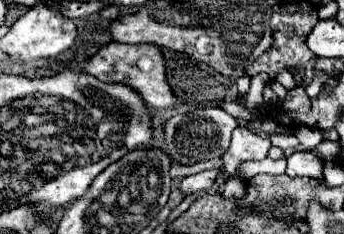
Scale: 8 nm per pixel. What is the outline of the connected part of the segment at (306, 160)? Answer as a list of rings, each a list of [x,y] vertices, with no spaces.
[[[296,151],[286,161],[288,161],[286,175],[290,177],[324,179],[324,161],[316,157],[312,151]]]

